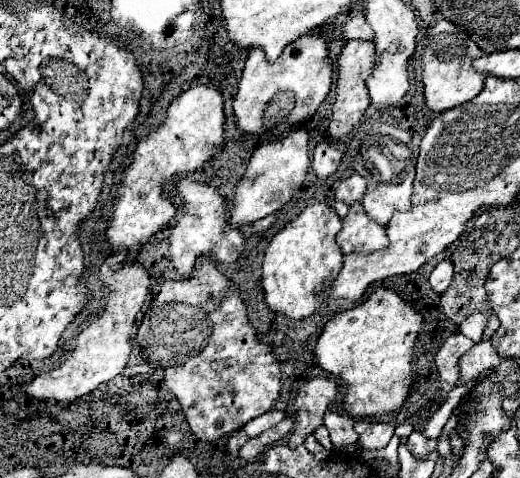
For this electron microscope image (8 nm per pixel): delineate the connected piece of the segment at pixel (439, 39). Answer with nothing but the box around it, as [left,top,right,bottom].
[421,20,485,112]

